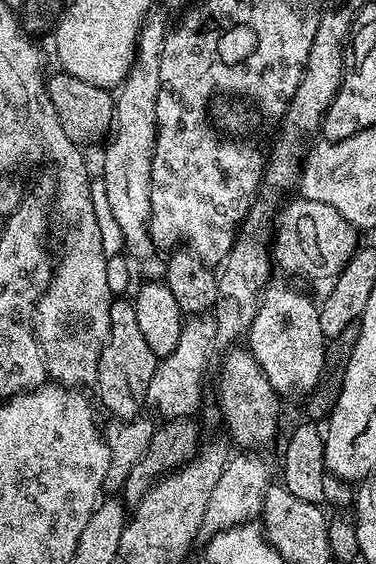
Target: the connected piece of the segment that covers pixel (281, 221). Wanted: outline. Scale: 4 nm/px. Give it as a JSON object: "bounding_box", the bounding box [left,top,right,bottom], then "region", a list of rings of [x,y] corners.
{"bounding_box":[271,197,359,280],"region":[[[294,197],[280,208],[275,219],[275,234],[271,240],[274,264],[291,274],[306,275],[309,279],[332,280],[347,265],[347,261],[358,250],[359,232],[347,221],[347,217],[323,201],[311,201]]]}

